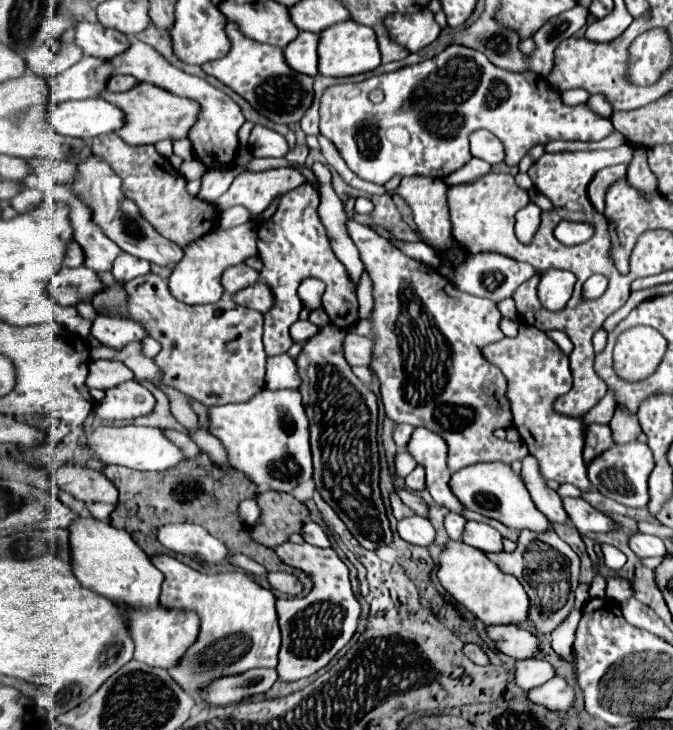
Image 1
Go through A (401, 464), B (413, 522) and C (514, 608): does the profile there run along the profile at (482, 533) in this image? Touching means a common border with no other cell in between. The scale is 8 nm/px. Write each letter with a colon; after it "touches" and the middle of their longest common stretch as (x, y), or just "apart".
A: apart
B: apart
C: touches (472, 546)

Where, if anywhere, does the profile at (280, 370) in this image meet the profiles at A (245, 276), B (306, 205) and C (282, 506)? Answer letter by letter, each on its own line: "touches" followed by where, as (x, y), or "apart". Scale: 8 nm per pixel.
A: apart
B: touches (276, 355)
C: apart

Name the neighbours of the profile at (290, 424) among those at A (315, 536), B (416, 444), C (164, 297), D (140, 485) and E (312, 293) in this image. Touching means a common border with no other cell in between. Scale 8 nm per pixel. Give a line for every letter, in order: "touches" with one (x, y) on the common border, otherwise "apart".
A: apart
B: apart
C: touches (238, 402)
D: touches (247, 477)
E: apart

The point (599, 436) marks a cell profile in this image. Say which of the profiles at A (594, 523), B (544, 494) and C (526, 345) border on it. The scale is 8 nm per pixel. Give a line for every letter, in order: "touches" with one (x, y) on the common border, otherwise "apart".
A: apart
B: apart
C: touches (583, 446)

